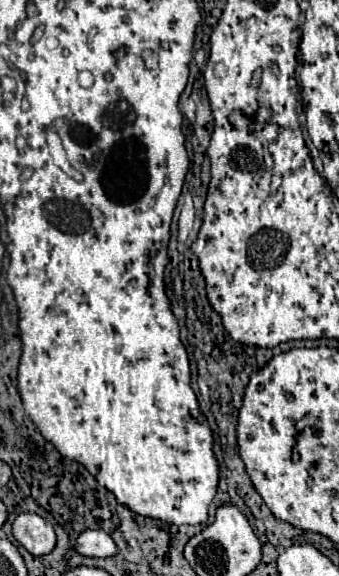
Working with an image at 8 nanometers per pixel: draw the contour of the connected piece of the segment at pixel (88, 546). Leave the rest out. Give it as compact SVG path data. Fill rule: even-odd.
M85 530L77 536L75 550L83 556L97 556L97 558L107 558L115 556L119 552L117 544L105 530Z

